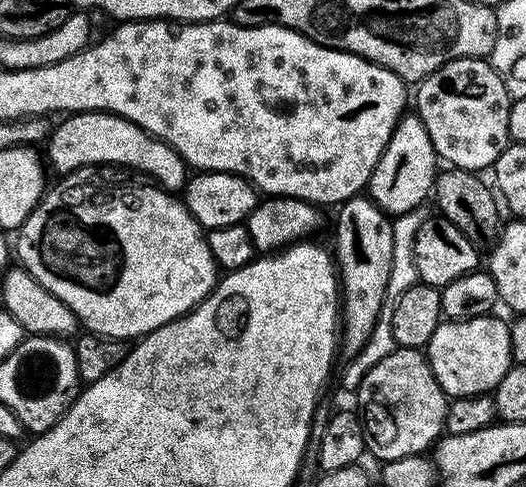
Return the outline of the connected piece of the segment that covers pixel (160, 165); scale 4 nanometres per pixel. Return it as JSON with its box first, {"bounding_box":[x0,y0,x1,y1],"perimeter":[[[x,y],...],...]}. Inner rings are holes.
{"bounding_box":[47,110,191,192],"perimeter":[[[82,110],[62,117],[47,139],[48,146],[48,165],[65,174],[61,176],[72,175],[69,174],[72,170],[81,170],[84,166],[130,166],[133,170],[150,174],[153,177],[150,179],[156,185],[170,192],[184,191],[185,183],[191,177],[175,148],[151,136],[143,128],[131,124],[131,120],[118,114],[105,114],[101,110]]]}

